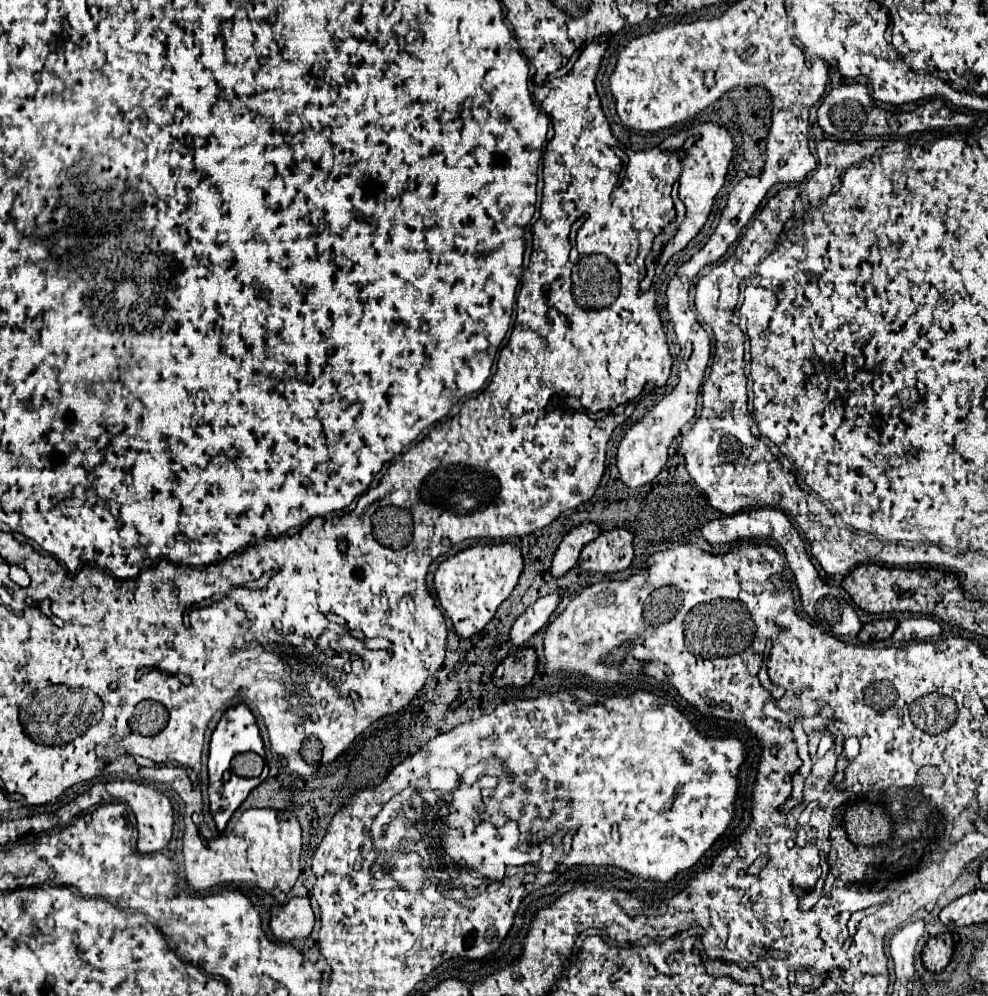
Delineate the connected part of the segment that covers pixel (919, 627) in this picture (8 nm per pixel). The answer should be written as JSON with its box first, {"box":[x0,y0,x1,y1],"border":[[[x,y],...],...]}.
{"box":[892,618,940,642],"border":[[[908,618],[908,620],[900,622],[892,640],[912,642],[912,640],[926,640],[936,634],[940,634],[940,626],[932,618]]]}

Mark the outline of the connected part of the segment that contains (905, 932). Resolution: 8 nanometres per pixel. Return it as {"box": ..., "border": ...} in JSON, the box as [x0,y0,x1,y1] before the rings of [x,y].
{"box":[890,922,924,980],"border":[[[912,922],[900,928],[890,940],[890,956],[894,960],[894,970],[898,980],[914,978],[914,948],[924,934],[924,922]]]}

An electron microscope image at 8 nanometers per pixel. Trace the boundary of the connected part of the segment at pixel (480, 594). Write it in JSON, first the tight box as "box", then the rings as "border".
{"box":[434,544,522,638],"border":[[[492,544],[492,546],[472,546],[456,556],[446,558],[434,572],[434,590],[450,616],[454,632],[460,638],[470,638],[480,632],[494,616],[496,608],[510,596],[518,576],[522,572],[520,550],[512,544]]]}

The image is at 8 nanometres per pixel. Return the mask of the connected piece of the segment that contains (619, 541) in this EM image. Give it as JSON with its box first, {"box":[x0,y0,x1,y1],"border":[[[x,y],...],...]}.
{"box":[578,530,632,574],"border":[[[604,530],[596,540],[584,546],[578,568],[590,574],[614,574],[626,570],[632,562],[632,534],[628,530]]]}

